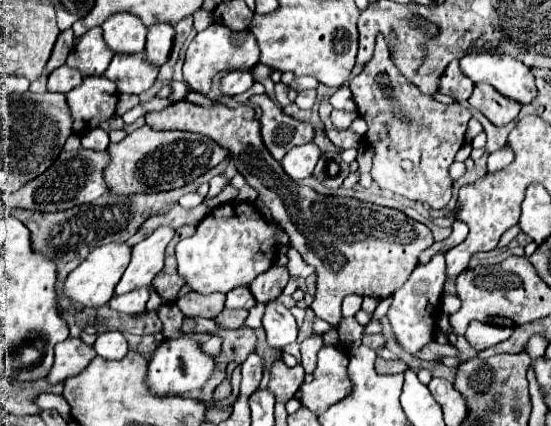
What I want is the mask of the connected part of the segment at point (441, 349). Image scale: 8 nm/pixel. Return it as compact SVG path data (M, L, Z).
M434 340L432 343L426 345L415 357L420 360L436 361L436 359L443 357L456 357L458 353L460 353L460 351L458 351L454 345L450 343L439 344Z

